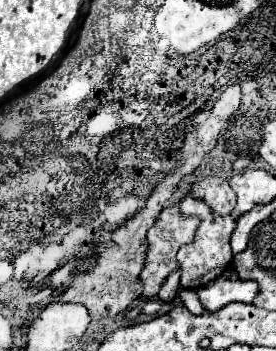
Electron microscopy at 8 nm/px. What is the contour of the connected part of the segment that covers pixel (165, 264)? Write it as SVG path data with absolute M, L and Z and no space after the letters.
M171 204L167 206L161 214L159 214L159 220L155 222L155 226L147 232L147 242L149 242L149 250L147 250L147 258L145 258L145 266L143 266L143 272L139 274L139 280L143 282L143 298L151 300L151 298L157 298L157 292L161 288L161 284L167 280L167 276L179 268L179 262L177 262L177 252L181 246L185 246L187 242L193 242L193 236L195 236L195 230L199 228L201 224L201 218L197 216L183 216L181 210L179 210L179 204Z

